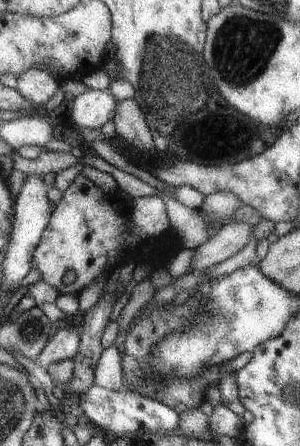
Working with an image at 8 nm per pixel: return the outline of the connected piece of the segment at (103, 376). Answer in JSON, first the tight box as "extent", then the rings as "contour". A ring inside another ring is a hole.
{"extent":[94,344,125,391],"contour":[[[114,344],[104,348],[94,373],[95,385],[115,391],[125,387],[120,350]]]}

